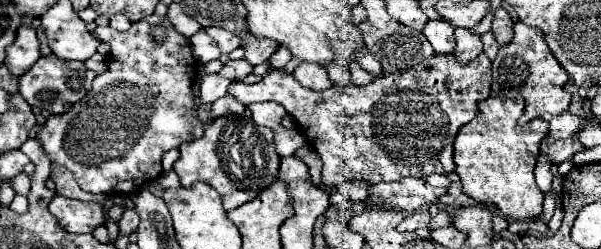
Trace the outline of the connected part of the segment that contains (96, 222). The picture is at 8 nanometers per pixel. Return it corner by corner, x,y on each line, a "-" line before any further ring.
56,196
50,202
50,212
60,220
66,232
94,232
102,224
102,206
96,202
80,202
64,196

